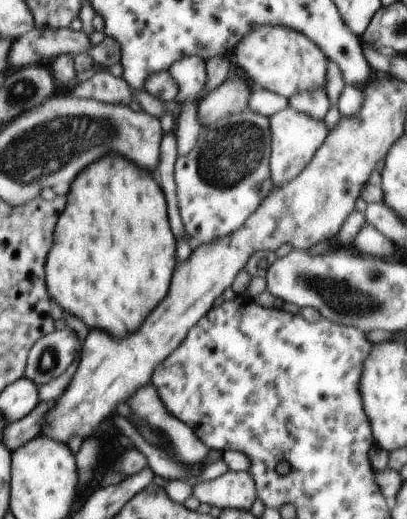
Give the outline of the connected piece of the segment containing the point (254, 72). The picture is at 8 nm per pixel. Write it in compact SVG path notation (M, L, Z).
M259 27L245 36L229 54L234 67L241 68L252 85L279 94L285 99L295 93L323 89L326 82L327 57L313 41L284 27Z

